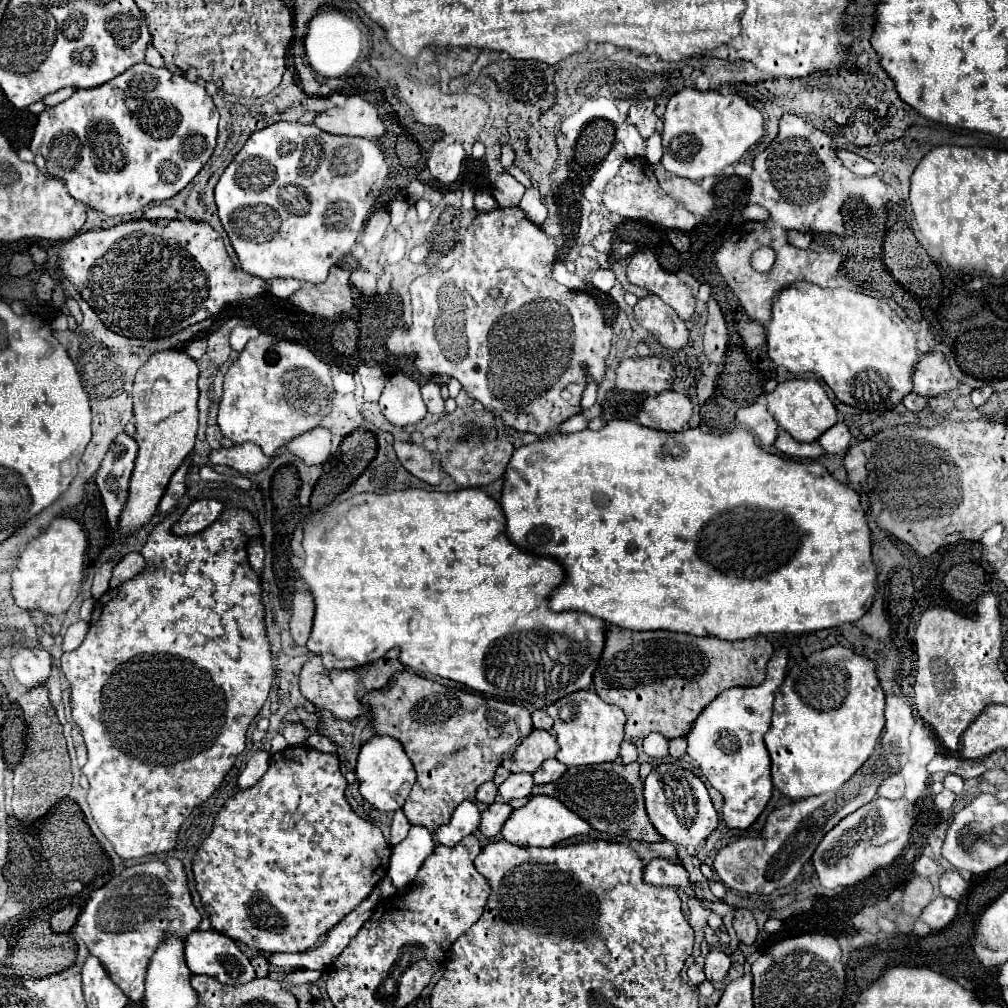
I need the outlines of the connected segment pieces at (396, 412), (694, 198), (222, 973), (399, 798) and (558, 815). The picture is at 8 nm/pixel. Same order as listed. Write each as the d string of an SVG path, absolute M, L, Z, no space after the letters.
M396 374L388 380L380 396L380 408L386 420L396 426L416 424L426 416L420 386L404 374Z
M662 164L654 166L654 174L660 182L660 186L686 210L690 210L696 216L706 216L714 208L714 198L702 190L698 182L692 182L688 178L678 178L674 174L668 174L668 170Z
M216 930L192 932L184 940L184 954L186 954L186 964L188 964L192 974L208 974L208 976L212 976L218 982L228 984L228 986L248 984L256 978L256 970L250 964L248 956L236 946L236 942L232 938L228 938L226 934L220 934Z
M376 734L360 748L358 762L356 762L356 778L358 778L360 794L364 800L368 800L378 810L394 812L404 806L404 802L414 786L416 772L414 772L414 766L410 762L408 754L404 752L404 746L400 744L400 740L396 740L392 736Z
M532 796L524 808L512 812L512 816L506 820L502 828L504 840L516 846L554 846L570 836L580 836L590 832L592 826L588 822L580 820L580 816L564 808L564 804L560 804L556 798L548 798L548 796Z

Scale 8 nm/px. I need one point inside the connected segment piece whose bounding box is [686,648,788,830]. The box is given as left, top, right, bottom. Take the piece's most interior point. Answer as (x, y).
(727, 741)

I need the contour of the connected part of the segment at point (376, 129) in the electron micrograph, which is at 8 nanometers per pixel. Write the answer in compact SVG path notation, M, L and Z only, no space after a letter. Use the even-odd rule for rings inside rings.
M358 94L348 96L348 102L342 108L330 108L318 114L314 124L330 134L362 136L368 140L384 134L384 124L378 110Z

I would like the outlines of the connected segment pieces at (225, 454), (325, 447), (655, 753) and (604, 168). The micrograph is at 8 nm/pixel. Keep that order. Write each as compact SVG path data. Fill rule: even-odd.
M240 444L240 446L232 446L232 448L218 448L212 450L208 460L212 464L226 464L238 472L260 472L262 468L266 468L270 464L270 456L264 456L260 452L260 448L256 448L256 444Z
M318 426L302 436L298 436L296 440L288 442L288 450L298 454L306 464L322 464L328 458L332 446L332 434L330 430Z
M648 734L644 738L644 752L650 758L664 758L668 756L668 740L660 734Z
M620 157L614 161L603 161L599 166L596 174L592 178L596 180L596 188L598 190L603 190L608 183L608 181L613 178L620 166L624 163L627 157Z

